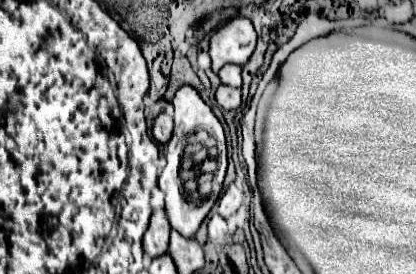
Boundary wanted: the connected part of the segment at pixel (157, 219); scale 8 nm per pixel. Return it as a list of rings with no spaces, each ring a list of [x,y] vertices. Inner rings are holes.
[[[158,208],[152,212],[148,230],[144,234],[144,254],[148,258],[156,258],[168,250],[168,234],[170,234],[170,222],[164,208]]]

